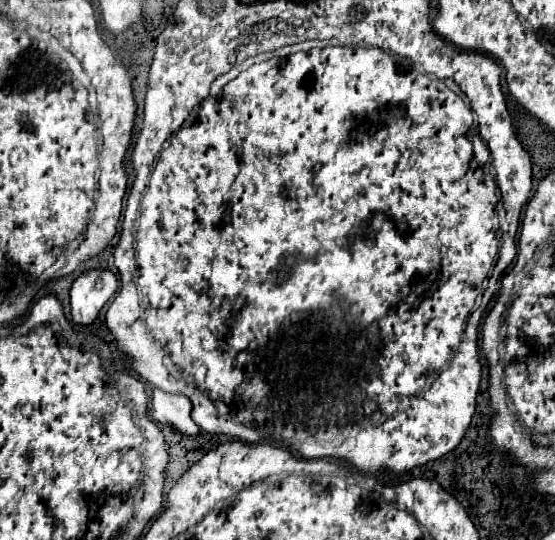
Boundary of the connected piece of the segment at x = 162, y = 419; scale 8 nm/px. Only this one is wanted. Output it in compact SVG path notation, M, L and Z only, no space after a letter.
M153 389L153 397L151 397L151 419L163 425L173 427L179 433L185 435L199 435L199 425L191 419L191 411L193 405L185 395L169 395L165 391Z

